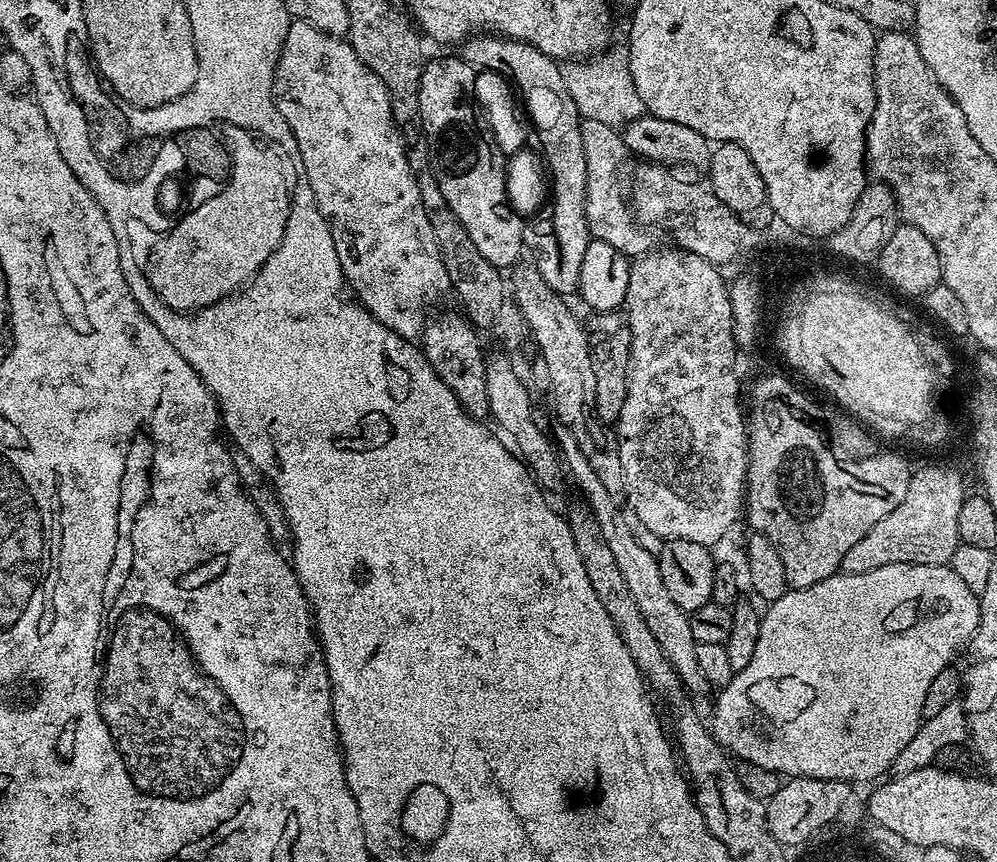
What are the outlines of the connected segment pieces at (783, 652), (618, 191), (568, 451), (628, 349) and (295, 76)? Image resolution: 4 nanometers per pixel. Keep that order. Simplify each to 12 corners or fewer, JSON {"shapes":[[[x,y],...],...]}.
{"shapes":[[[943,564],[771,601],[710,731],[872,780],[980,602]],[[584,120],[586,222],[593,240],[649,251],[616,171],[630,156],[613,125]],[[575,431],[554,435],[642,617],[686,689],[708,690],[688,613]],[[623,311],[586,320],[594,416],[615,425],[628,393]],[[288,25],[274,99],[347,287],[415,341],[450,285],[383,82]]]}

